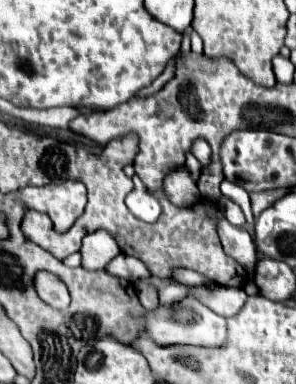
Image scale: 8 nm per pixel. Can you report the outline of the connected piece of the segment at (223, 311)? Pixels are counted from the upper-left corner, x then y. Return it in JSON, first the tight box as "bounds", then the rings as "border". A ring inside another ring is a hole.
{"bounds":[197,286,247,318],"border":[[[217,286],[213,294],[197,290],[197,298],[223,318],[237,316],[241,312],[241,306],[245,306],[247,302],[247,294],[243,292],[243,288],[223,288],[223,286]]]}

